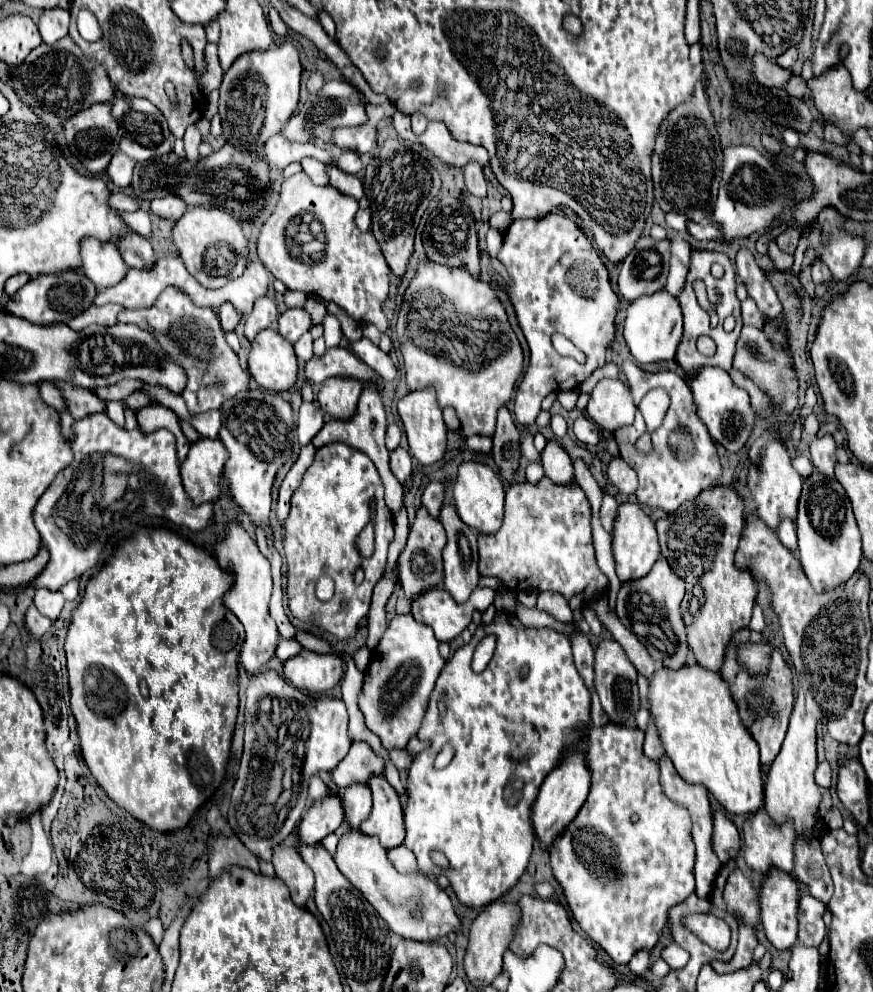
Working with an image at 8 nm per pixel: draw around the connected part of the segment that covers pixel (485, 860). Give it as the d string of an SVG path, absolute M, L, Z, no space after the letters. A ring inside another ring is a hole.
M498 611L490 625L478 625L472 641L452 655L436 681L426 717L418 733L418 739L428 741L430 745L414 757L414 763L408 771L404 845L416 855L420 873L430 875L430 879L446 875L458 901L466 907L486 907L508 893L526 871L532 855L536 837L534 825L530 825L530 807L534 805L534 797L538 797L538 789L546 775L558 765L566 749L574 745L574 741L580 737L578 733L588 725L590 693L574 667L572 643L566 635L550 627L524 627L516 615L506 611ZM486 635L496 635L498 647L488 669L484 673L474 673L470 667L472 653ZM442 693L448 695L448 711L440 719L436 701ZM446 743L454 747L454 759L444 769L434 769L434 759ZM432 851L444 853L448 859L448 871L432 861Z

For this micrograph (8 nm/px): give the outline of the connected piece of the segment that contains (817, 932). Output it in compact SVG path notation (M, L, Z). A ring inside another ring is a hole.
M812 895L800 899L798 907L798 943L806 947L820 947L826 935L826 925L824 925L824 915L826 905Z

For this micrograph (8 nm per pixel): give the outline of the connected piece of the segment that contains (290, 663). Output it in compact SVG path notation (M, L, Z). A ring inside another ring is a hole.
M302 649L284 663L284 679L308 695L330 691L342 677L344 665L338 655L314 653Z

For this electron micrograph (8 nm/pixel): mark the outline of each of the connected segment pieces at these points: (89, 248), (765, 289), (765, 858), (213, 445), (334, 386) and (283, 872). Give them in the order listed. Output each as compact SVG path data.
M94 237L82 239L80 257L82 257L82 271L98 289L116 285L128 271L116 249L116 243L112 241L102 243Z
M740 249L736 253L736 271L738 271L738 277L742 279L744 287L748 289L748 295L756 301L758 309L766 317L782 315L782 305L776 297L772 283L766 279L766 273L758 267L754 255L748 249Z
M760 809L744 823L742 853L756 873L766 873L772 865L790 873L794 869L794 841L792 821L778 825Z
M198 439L190 445L186 459L180 463L180 475L194 505L214 501L220 495L220 477L226 457L228 453L220 439Z
M334 377L318 389L318 403L332 419L350 419L356 411L362 383L352 377Z
M276 845L272 853L272 865L276 869L276 877L280 877L290 889L292 901L298 907L304 907L306 899L314 889L314 875L310 867L302 861L296 847Z

